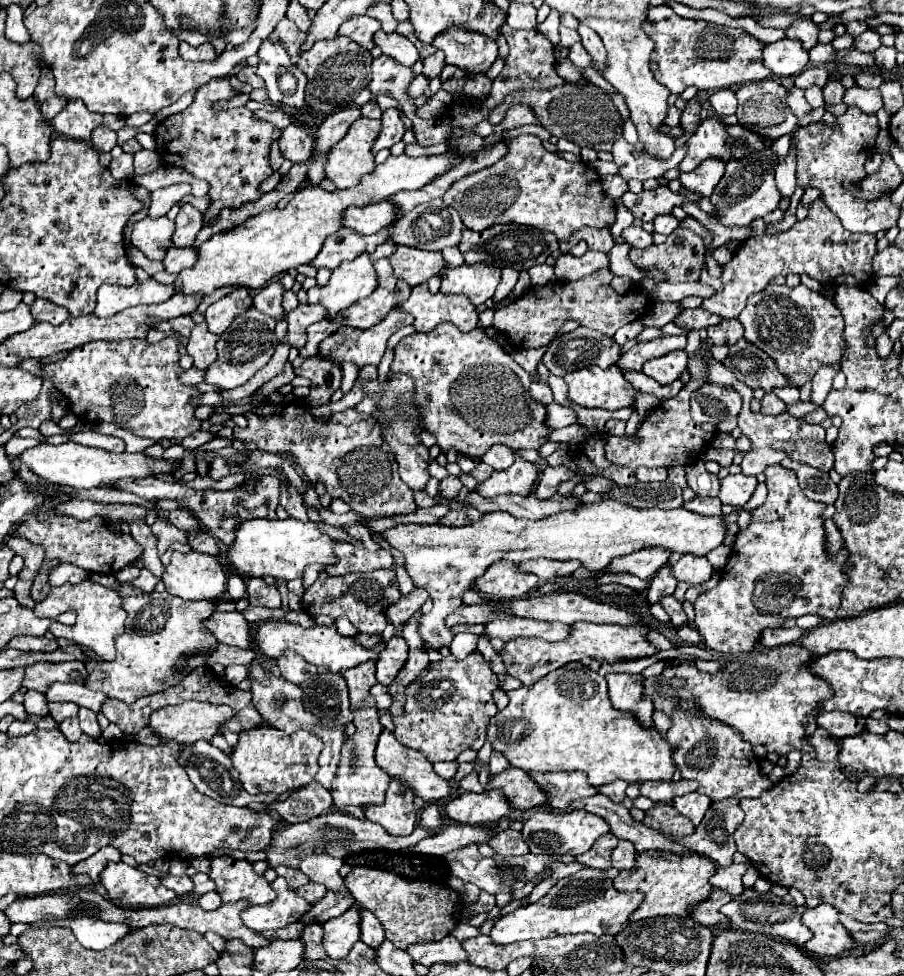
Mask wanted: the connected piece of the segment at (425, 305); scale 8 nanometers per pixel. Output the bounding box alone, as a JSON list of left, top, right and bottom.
[395,284,479,332]

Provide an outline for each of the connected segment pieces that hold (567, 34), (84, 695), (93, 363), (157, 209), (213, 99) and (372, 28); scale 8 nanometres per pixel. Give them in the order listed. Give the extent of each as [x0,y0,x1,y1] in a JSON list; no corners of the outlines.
[[560,26,580,48],[45,682,105,712],[17,338,201,440],[147,184,191,216],[155,78,281,226],[339,16,379,50]]

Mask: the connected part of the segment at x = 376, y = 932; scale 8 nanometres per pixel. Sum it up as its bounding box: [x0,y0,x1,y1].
[351,898,385,948]

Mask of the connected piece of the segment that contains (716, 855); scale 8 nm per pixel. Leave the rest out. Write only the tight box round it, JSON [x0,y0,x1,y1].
[681,798,745,866]

